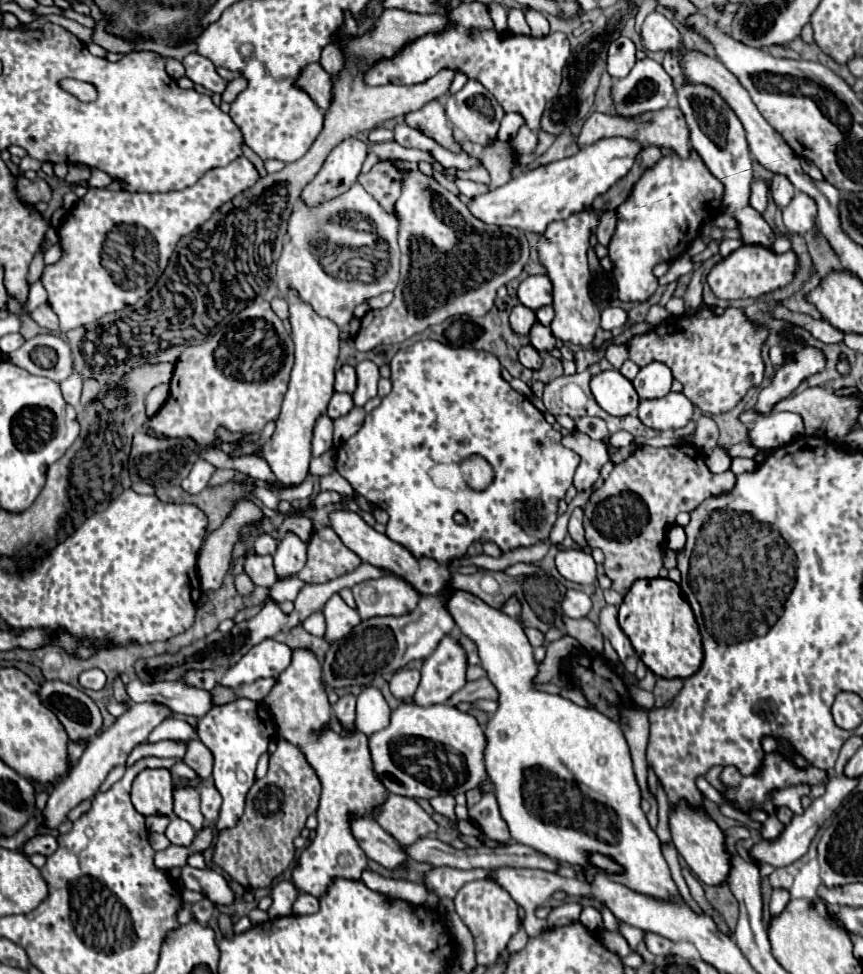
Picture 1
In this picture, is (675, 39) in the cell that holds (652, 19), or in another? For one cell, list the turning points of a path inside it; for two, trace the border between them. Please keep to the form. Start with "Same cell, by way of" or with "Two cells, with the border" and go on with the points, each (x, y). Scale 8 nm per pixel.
Same cell, by way of (676, 35)

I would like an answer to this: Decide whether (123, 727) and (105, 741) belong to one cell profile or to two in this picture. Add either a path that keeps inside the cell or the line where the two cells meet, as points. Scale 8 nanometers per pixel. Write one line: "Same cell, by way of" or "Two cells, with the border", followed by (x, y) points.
Same cell, by way of (107, 739)

